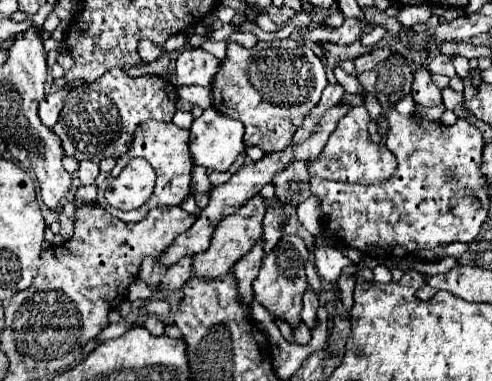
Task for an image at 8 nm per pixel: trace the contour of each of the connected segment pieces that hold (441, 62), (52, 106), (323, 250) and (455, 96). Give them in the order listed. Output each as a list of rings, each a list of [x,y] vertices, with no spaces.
[[[436,56],[430,64],[428,64],[428,70],[434,72],[434,74],[446,74],[448,78],[456,76],[456,70],[454,70],[454,64],[452,64],[452,56]]]
[[[70,88],[58,90],[52,96],[46,96],[46,98],[40,100],[40,104],[38,104],[38,116],[40,116],[40,120],[42,120],[44,126],[52,128],[58,122],[58,112],[62,110],[62,100],[66,98],[68,90]]]
[[[324,242],[316,244],[314,256],[316,256],[316,270],[318,270],[320,278],[324,278],[328,282],[336,282],[338,276],[342,274],[342,270],[352,264],[338,248],[328,246]]]
[[[450,87],[442,89],[442,100],[443,104],[446,110],[451,110],[455,108],[457,104],[460,104],[463,102],[464,95],[463,92],[456,92]]]

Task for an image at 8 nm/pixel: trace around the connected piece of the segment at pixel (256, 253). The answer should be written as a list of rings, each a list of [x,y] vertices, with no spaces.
[[[260,240],[260,244],[254,246],[252,252],[246,254],[242,260],[238,260],[238,264],[234,264],[234,268],[232,268],[236,284],[238,284],[238,300],[248,306],[252,304],[252,298],[254,298],[252,280],[258,276],[258,270],[260,270],[262,258],[264,258],[262,246],[264,246],[264,242]]]

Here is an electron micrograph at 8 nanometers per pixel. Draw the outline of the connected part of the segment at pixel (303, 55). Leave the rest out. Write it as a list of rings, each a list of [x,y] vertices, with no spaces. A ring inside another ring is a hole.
[[[294,38],[258,42],[254,48],[228,42],[226,60],[214,76],[212,106],[216,112],[244,124],[246,146],[258,146],[268,154],[292,144],[294,132],[318,104],[326,84],[328,80],[322,60]]]

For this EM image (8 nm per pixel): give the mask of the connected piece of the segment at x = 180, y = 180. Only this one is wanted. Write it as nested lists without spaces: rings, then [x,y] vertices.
[[[146,120],[144,124],[138,126],[138,132],[134,132],[134,142],[132,148],[126,156],[118,158],[114,170],[110,172],[110,180],[118,178],[118,174],[124,170],[124,166],[132,160],[132,158],[144,158],[152,164],[154,172],[156,172],[156,186],[154,186],[154,194],[148,200],[148,204],[144,204],[138,210],[132,212],[122,212],[112,208],[106,198],[104,198],[104,190],[106,188],[98,188],[98,204],[108,210],[112,216],[124,220],[124,222],[138,222],[146,216],[146,212],[150,208],[158,208],[158,206],[178,206],[188,194],[190,194],[190,172],[192,172],[192,160],[190,160],[190,152],[188,152],[188,136],[190,132],[176,126],[174,122],[158,122],[158,120]]]

